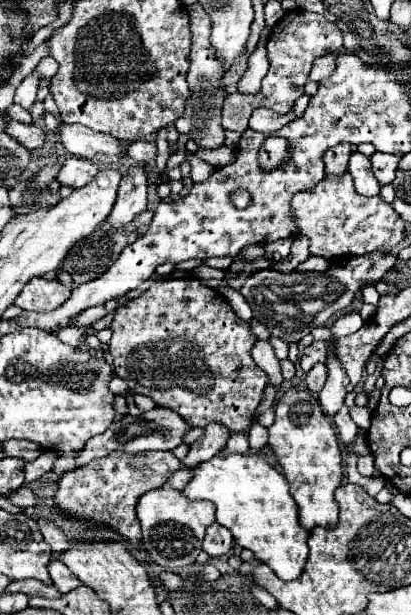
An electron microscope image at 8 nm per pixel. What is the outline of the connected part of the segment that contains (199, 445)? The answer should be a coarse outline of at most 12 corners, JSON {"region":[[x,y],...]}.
{"region":[[211,423],[181,463],[195,467],[219,453],[231,429]]}

